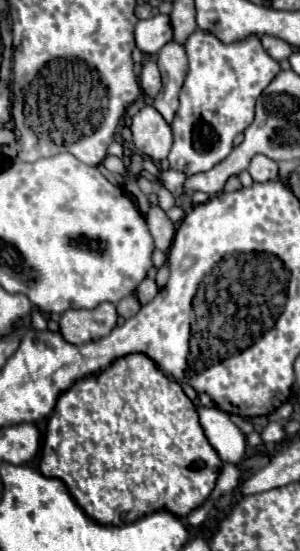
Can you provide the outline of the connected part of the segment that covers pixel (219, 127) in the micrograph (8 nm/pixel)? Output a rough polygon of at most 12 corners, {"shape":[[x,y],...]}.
{"shape":[[196,30],[172,124],[172,170],[232,152],[280,72],[258,36]]}

